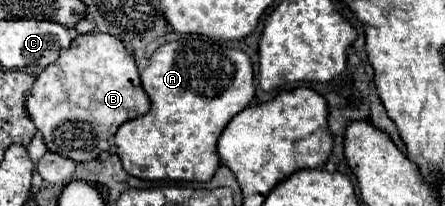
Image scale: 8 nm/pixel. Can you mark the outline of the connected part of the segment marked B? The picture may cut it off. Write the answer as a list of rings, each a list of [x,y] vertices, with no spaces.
[[[87,33],[87,35],[77,35],[71,47],[67,51],[61,51],[59,59],[43,69],[43,73],[33,83],[31,95],[27,95],[25,105],[31,121],[43,133],[49,151],[81,163],[97,159],[99,153],[107,151],[111,147],[111,139],[119,129],[119,125],[123,125],[129,119],[145,115],[151,103],[141,87],[135,59],[125,51],[125,45],[109,35]]]

